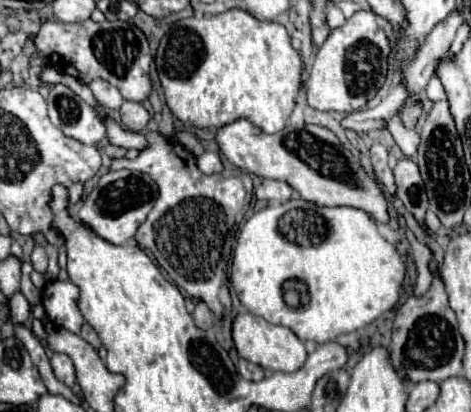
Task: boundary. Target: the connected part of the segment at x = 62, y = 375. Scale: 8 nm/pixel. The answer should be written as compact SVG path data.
M53 353L51 357L51 367L53 367L53 373L55 377L65 383L67 387L73 387L75 385L75 367L71 363L71 359L63 353Z

